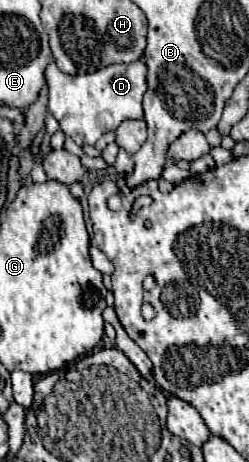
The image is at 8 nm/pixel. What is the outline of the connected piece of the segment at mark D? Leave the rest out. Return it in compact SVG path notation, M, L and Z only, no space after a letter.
M52 61L46 67L46 81L50 89L48 111L58 119L64 135L71 137L78 146L94 145L98 141L94 137L100 131L116 131L124 119L144 117L142 97L148 89L146 73L146 63L136 61L130 65L110 65L88 75L64 75Z

